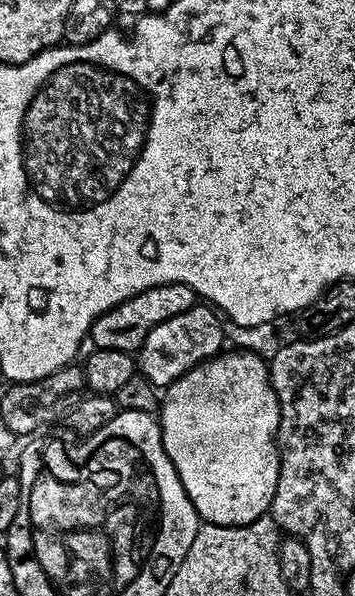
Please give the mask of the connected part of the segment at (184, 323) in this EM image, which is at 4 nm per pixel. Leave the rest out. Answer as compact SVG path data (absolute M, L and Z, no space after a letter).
M196 304L181 316L173 316L157 324L145 336L137 351L137 370L142 377L148 378L153 385L166 388L176 382L182 374L194 366L201 366L224 349L224 319L210 305Z

